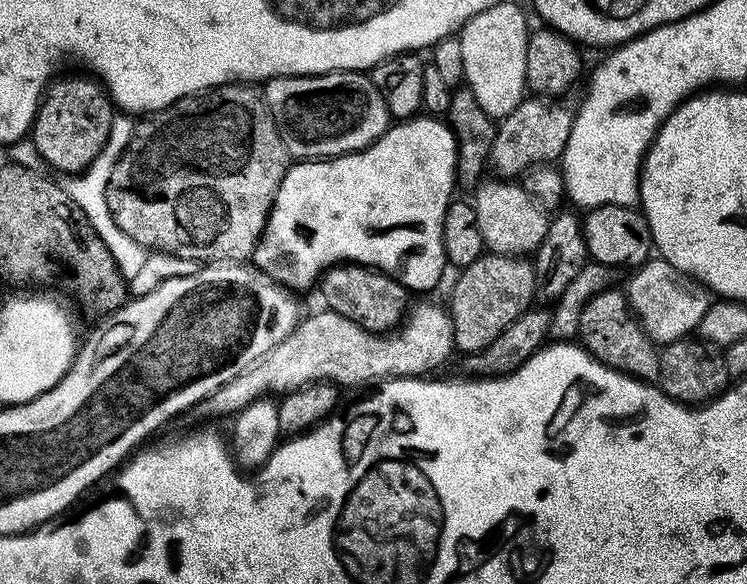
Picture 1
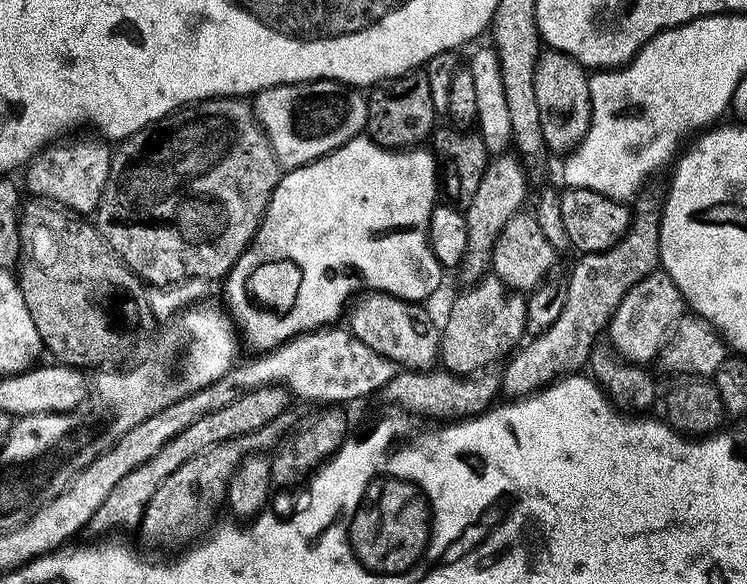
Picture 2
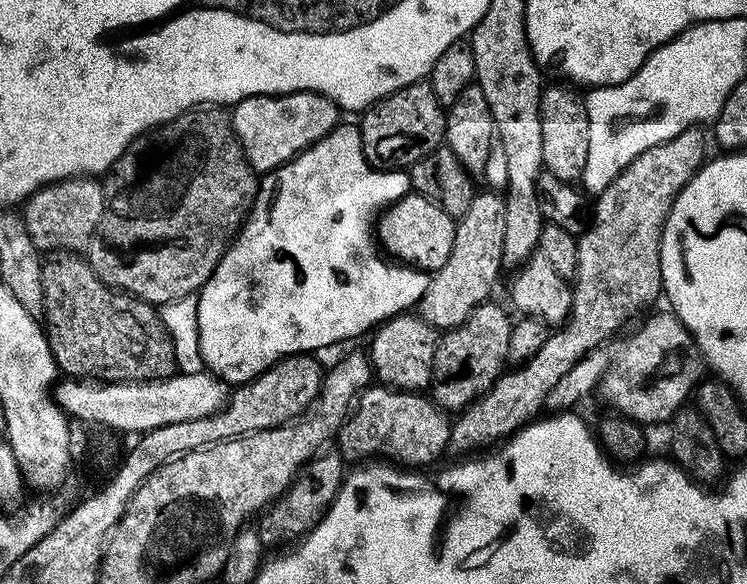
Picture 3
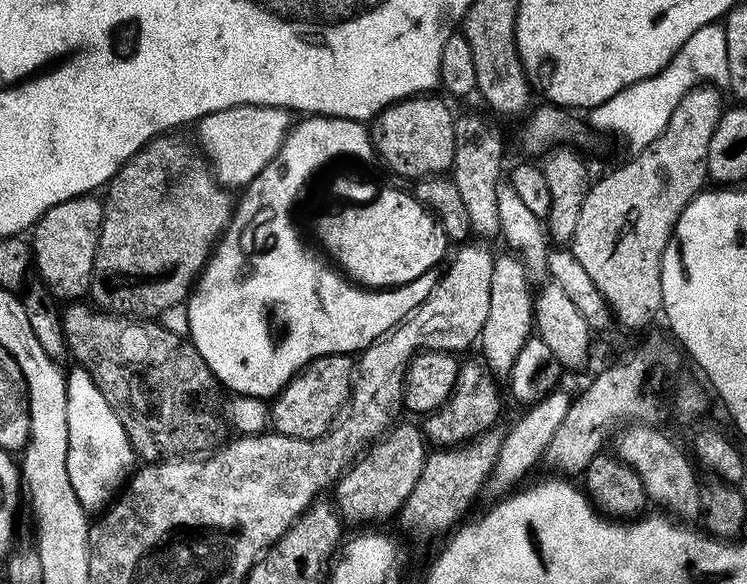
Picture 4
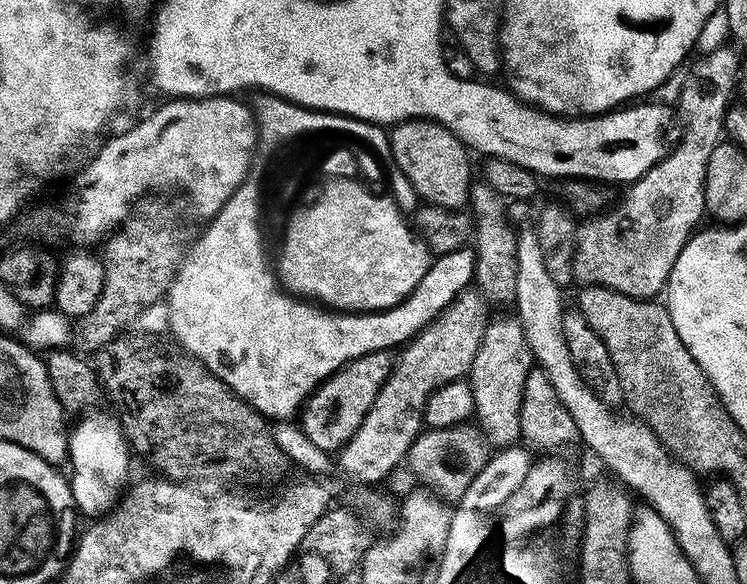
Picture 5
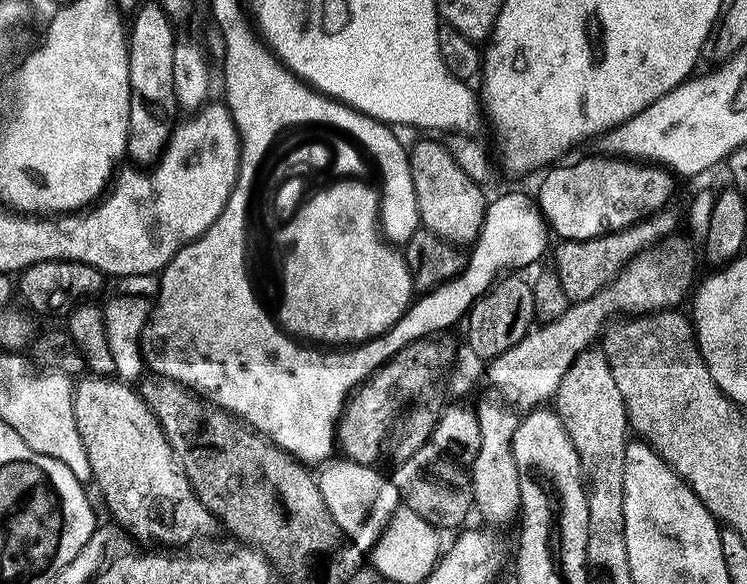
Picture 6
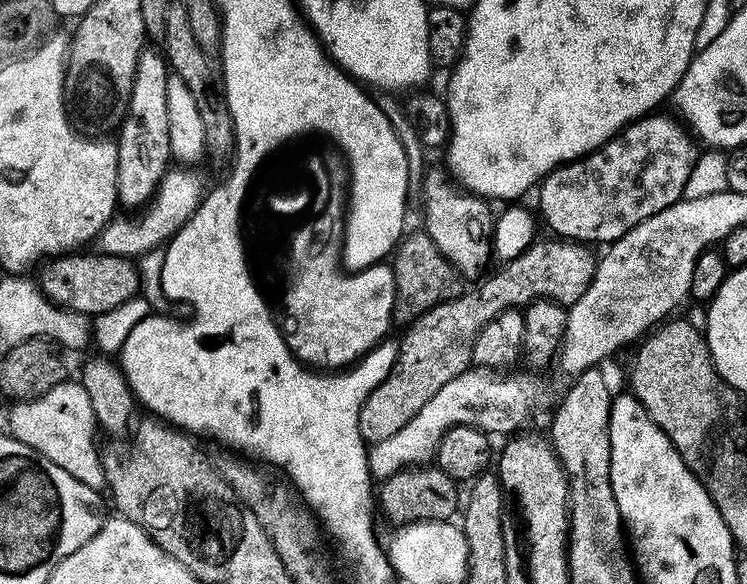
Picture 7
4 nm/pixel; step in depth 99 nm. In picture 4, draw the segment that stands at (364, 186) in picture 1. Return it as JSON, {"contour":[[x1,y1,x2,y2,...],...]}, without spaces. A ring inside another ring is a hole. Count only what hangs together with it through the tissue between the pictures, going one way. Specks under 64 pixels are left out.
{"contour":[[309,115,301,124,293,123,278,154,243,189,244,197,235,205,232,221,203,272,200,273,187,301,189,330,192,345,202,354,213,377,237,396,275,398,298,372,319,356,359,354,369,348,379,336,391,332,434,290,438,279,435,271,414,278,399,288,373,290,363,287,341,274,331,263,323,264,304,245,301,229,288,220,288,207,297,201,298,190,317,164,336,155,364,153,370,142,370,132,359,120,341,120,335,116]]}

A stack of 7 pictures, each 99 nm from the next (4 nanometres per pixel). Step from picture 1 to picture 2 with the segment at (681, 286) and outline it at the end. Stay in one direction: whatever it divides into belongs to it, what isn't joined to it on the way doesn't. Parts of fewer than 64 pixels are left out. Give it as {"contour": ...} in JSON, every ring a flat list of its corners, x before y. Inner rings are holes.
{"contour":[[658,268,623,296,606,330,607,336,610,336,609,343,621,357,633,364,648,364,661,353,668,333,685,310,684,296,668,272]]}

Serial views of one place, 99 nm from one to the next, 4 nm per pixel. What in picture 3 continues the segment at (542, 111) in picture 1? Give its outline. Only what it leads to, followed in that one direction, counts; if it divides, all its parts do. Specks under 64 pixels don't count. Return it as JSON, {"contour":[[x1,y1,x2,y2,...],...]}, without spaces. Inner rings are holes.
{"contour":[[496,190,477,191,470,202,470,210,456,220,454,250,446,258,446,266,431,273,426,294,418,305,419,315,437,330,456,328,472,314,475,308,485,303,505,267,502,246,506,238,506,206,504,197]]}

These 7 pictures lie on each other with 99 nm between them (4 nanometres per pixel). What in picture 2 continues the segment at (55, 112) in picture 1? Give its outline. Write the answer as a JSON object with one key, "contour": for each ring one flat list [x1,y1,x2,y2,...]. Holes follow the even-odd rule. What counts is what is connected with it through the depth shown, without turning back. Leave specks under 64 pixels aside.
{"contour":[[76,138,72,142,54,142,29,160,24,174,33,197,48,199,80,216,95,213,112,163,111,147,101,139]]}

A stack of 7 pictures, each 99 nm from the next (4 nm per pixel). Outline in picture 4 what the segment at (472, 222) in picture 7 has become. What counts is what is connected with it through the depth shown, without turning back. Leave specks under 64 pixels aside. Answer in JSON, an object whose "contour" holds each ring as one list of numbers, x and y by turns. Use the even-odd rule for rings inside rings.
{"contour":[[436,94,408,96,404,100,383,108,370,124,370,142,376,148,376,154,384,161,389,172,405,178,423,178,447,173,454,162,454,112,448,109,447,99,439,100]]}

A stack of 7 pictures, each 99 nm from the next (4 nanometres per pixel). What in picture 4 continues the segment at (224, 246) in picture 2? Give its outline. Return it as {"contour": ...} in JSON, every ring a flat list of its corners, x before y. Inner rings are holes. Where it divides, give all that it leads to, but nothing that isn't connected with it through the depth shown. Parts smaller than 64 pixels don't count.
{"contour":[[161,134,153,136,143,148,126,161,122,167,112,176,106,185,108,197,103,197,104,221,101,224,100,241,96,243,96,253,94,254,92,275,95,280,94,294,96,292,95,303,101,309,117,313,121,316,131,316,133,318,159,318,164,311,176,305,183,305,187,301,199,275,204,270,209,256,212,255,216,243,224,235,224,229,232,221,234,211,234,200,231,200,229,189,225,188,216,179,212,169,197,141,188,136,176,136,180,134]]}

